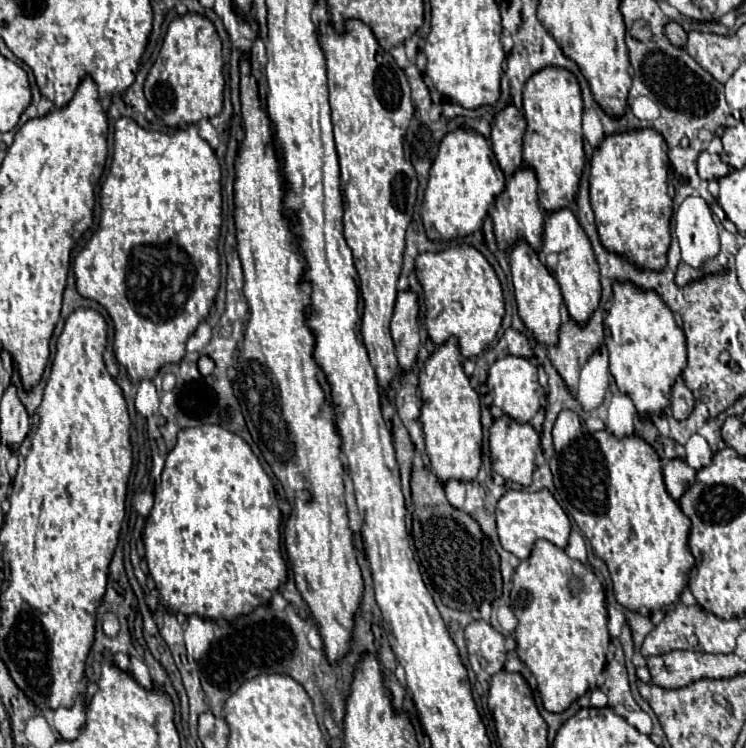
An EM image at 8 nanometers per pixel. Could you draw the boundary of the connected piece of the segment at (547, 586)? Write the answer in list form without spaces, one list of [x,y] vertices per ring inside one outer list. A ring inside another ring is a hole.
[[[537,540],[531,556],[515,568],[509,608],[517,618],[513,638],[517,642],[519,660],[535,676],[537,690],[541,694],[547,712],[563,712],[579,696],[595,688],[595,682],[605,668],[609,632],[607,632],[607,608],[603,586],[595,578],[595,574],[587,570],[585,564],[581,564],[579,560],[571,560],[565,554],[565,550],[553,546],[551,542]]]

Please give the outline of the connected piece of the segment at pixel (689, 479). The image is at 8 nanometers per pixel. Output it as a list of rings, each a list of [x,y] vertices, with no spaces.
[[[679,458],[663,464],[663,478],[667,492],[675,502],[687,492],[687,488],[691,488],[691,484],[695,484],[695,472],[691,472],[691,468]]]

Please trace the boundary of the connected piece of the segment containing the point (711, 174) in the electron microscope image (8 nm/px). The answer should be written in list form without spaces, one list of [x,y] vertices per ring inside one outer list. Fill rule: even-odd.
[[[701,152],[697,168],[703,180],[719,180],[729,172],[729,166],[719,158],[719,154],[709,154],[709,152]]]

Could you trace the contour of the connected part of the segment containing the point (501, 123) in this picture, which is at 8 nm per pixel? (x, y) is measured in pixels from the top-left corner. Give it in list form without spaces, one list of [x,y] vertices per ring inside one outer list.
[[[509,104],[497,118],[491,130],[491,146],[495,160],[503,174],[513,176],[523,164],[521,144],[523,144],[523,128],[525,120],[519,118],[519,112],[513,104]]]

